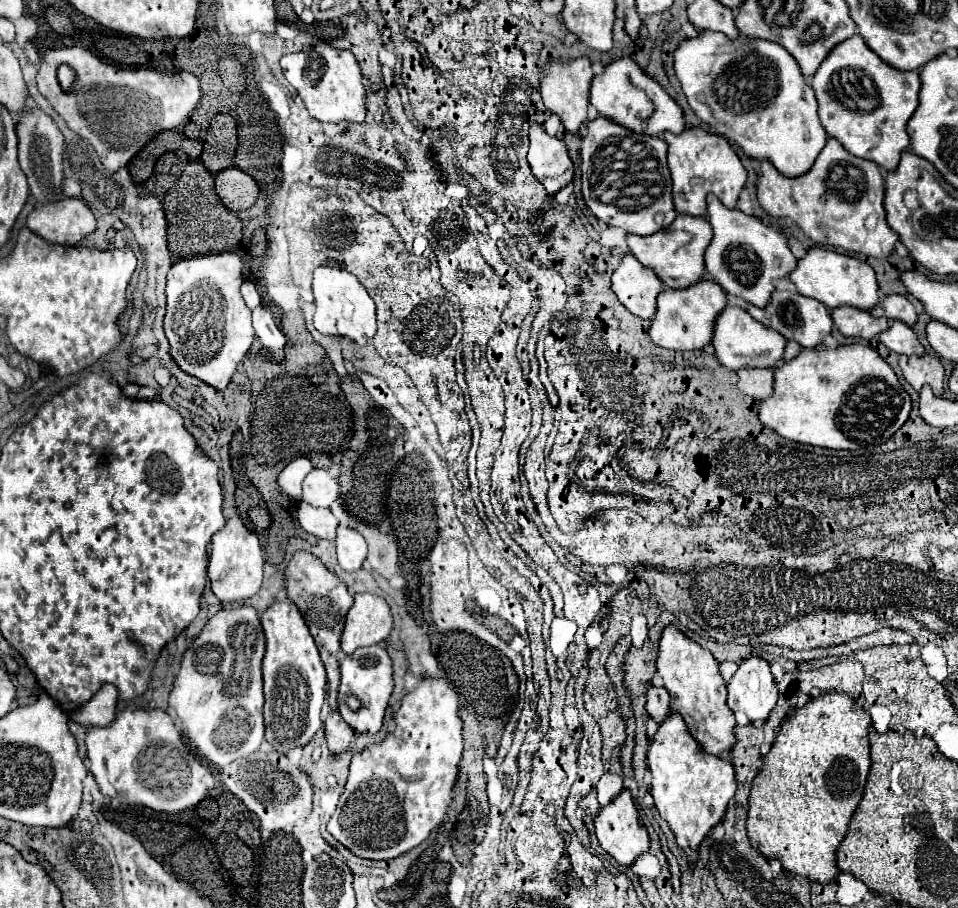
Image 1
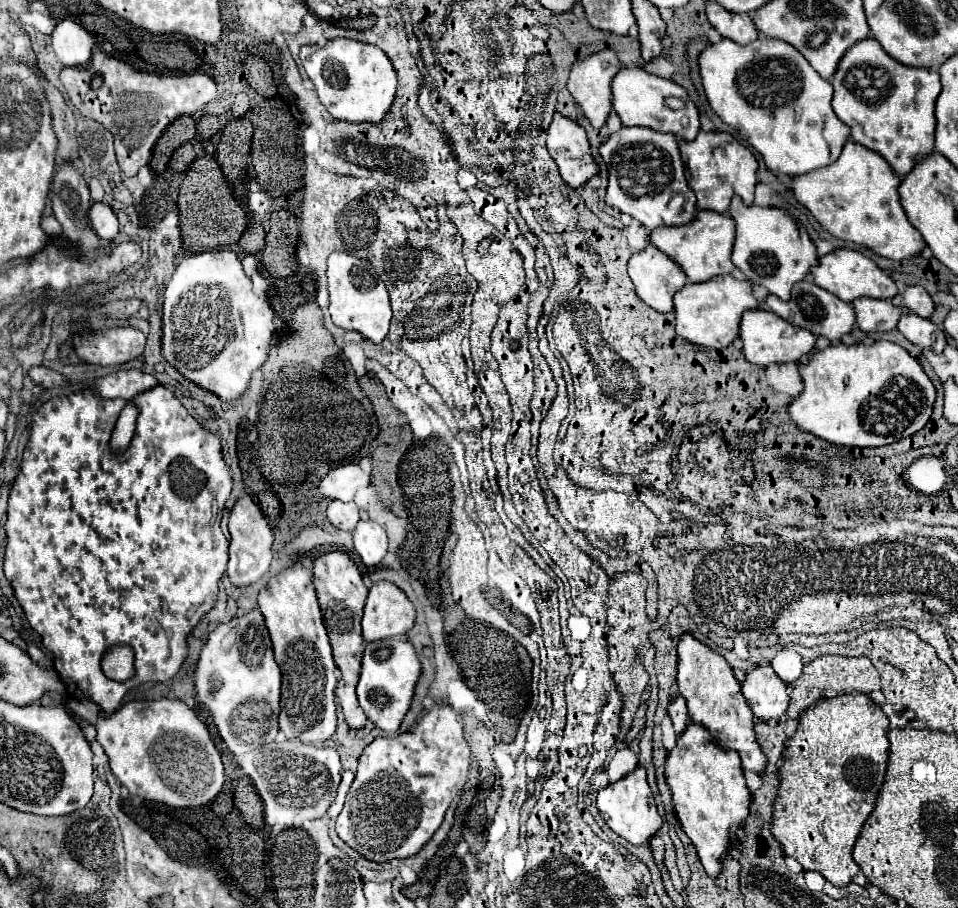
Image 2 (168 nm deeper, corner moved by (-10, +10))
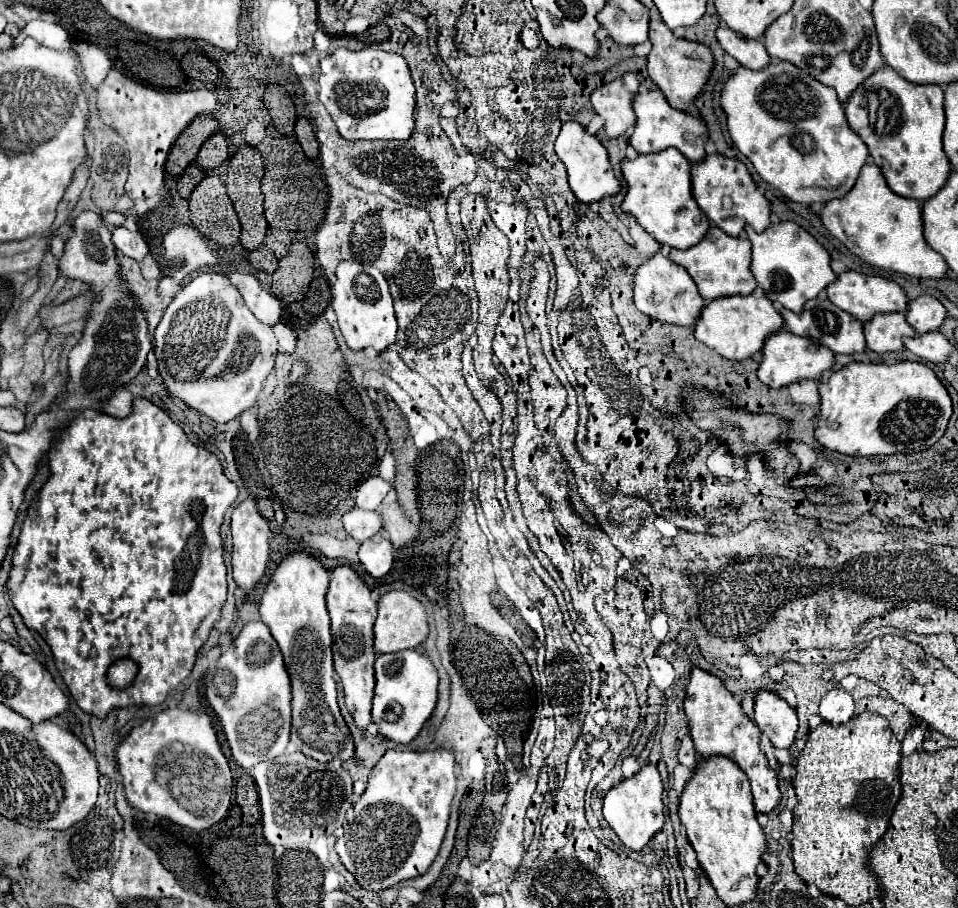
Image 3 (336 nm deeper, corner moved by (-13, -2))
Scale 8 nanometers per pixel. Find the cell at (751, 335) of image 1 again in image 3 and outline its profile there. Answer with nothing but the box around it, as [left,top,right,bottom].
[757,330,835,388]

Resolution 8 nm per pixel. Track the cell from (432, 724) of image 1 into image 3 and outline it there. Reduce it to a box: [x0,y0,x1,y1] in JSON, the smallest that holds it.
[335,750,457,892]

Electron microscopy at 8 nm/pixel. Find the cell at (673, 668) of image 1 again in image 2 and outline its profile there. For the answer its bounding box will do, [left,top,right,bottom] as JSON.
[678,632,766,774]

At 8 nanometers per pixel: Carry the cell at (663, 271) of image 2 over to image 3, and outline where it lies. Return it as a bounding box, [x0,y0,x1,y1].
[633,252,707,326]

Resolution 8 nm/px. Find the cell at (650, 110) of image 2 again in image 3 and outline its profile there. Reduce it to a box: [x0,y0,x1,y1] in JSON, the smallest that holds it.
[629,90,707,164]

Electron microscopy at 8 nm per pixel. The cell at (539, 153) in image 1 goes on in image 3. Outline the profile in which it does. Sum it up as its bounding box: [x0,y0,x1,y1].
[555,122,621,204]

